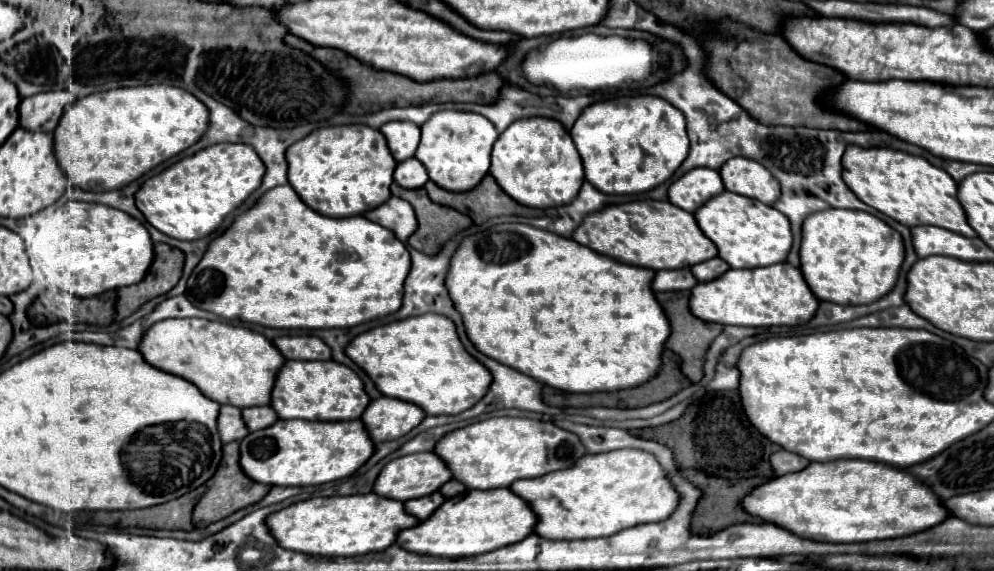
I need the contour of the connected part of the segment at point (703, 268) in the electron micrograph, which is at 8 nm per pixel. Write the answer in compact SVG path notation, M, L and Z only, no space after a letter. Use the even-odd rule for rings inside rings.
M714 257L710 261L704 261L704 263L698 263L694 267L690 267L692 275L698 279L698 281L712 281L716 277L720 277L724 271L728 271L730 267L720 259L720 257Z

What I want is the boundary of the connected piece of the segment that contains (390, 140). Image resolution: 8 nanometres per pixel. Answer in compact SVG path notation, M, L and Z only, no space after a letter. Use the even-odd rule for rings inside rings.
M390 121L380 127L380 133L386 137L388 149L396 161L410 159L420 141L420 127L408 121Z

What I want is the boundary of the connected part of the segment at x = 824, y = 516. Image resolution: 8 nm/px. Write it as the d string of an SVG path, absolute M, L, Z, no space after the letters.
M862 459L810 463L802 471L774 477L744 495L740 507L748 515L778 525L798 537L828 543L904 537L934 523L938 525L946 517L946 509L938 505L938 499L926 485L918 485L902 469Z

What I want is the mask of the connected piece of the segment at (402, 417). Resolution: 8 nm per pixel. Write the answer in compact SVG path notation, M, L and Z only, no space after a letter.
M378 397L370 401L360 421L364 423L370 439L374 443L380 443L380 441L392 441L406 435L416 425L420 425L424 417L426 413L422 413L422 409L418 409L414 403Z

